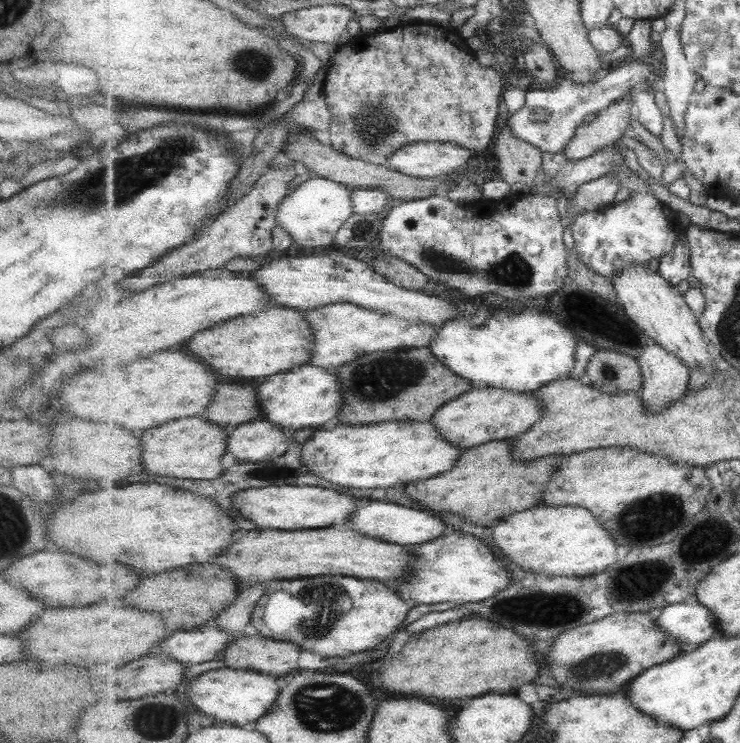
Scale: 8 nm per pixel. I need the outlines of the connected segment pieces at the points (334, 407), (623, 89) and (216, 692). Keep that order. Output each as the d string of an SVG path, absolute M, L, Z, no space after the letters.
M309 363L266 377L256 389L264 418L275 422L285 431L294 431L295 428L307 428L307 426L315 428L323 426L327 420L337 418L344 403L339 386L340 378L337 374L338 369L329 370Z
M628 59L623 66L610 71L602 79L590 83L577 84L565 78L553 88L538 88L532 85L526 94L526 103L523 108L507 118L507 122L520 139L534 144L544 153L563 153L573 140L577 129L584 124L583 118L587 114L593 114L605 106L611 106L613 101L627 95L629 88L633 88L639 82L648 82L654 76L656 76L656 66L653 63Z
M225 666L221 670L211 670L197 676L187 688L187 697L205 716L229 724L247 724L249 718L249 722L253 722L254 725L263 714L269 712L269 708L277 704L281 690L273 676L263 676L261 672Z

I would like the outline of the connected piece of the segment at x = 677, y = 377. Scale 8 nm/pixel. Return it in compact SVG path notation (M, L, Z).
M652 342L651 345L647 345L641 350L640 357L637 359L644 375L640 399L644 402L644 407L648 412L657 414L686 397L689 381L691 381L691 370L688 366L685 366L680 358L676 357L676 354L671 354L663 346Z

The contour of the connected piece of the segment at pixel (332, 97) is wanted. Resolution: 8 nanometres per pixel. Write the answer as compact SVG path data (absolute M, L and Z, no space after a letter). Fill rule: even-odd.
M397 23L374 34L364 30L339 46L326 76L324 93L333 115L329 139L335 150L378 165L387 164L397 149L411 142L456 142L478 154L496 138L499 104L507 86L504 75L483 66L454 28Z

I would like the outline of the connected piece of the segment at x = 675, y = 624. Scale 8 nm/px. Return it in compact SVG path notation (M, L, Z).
M697 600L667 605L656 622L669 638L680 644L682 653L709 642L720 630L715 612Z

